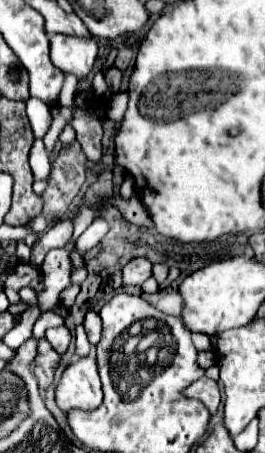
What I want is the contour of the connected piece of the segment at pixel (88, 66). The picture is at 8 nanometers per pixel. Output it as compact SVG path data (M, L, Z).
M53 35L51 37L51 61L65 73L85 77L93 69L97 59L97 41L93 37L81 39L75 35Z

